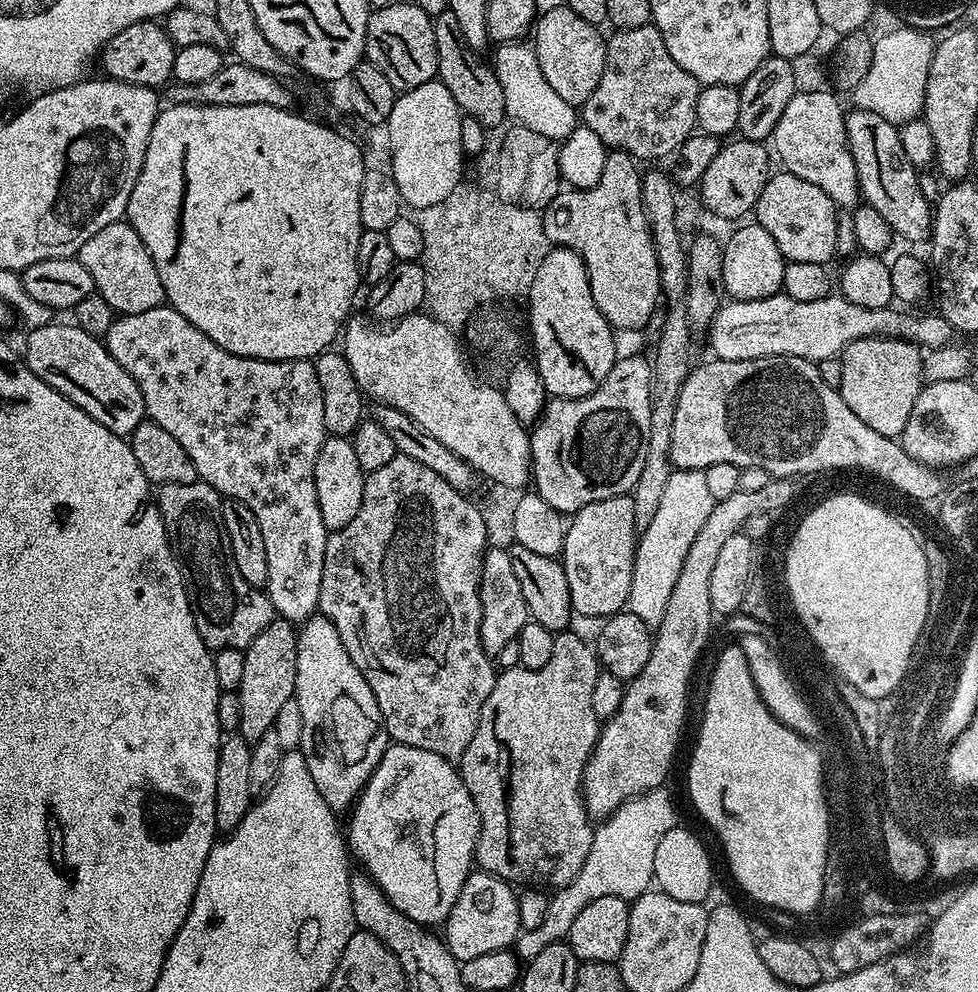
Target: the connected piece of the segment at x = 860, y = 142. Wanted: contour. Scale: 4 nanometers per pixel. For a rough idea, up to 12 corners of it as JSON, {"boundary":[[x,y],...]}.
{"boundary":[[845,115],[863,203],[897,237],[927,241],[933,205],[897,125]]}

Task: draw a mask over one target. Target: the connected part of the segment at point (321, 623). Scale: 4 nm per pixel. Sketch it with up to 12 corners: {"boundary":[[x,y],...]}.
{"boundary":[[334,622],[296,634],[298,751],[351,809],[390,743]]}

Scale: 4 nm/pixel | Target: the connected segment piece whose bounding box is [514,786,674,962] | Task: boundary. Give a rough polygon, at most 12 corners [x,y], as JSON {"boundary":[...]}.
{"boundary":[[661,786],[607,817],[608,837],[578,878],[551,893],[514,951],[533,960],[567,941],[597,898],[653,887],[654,850],[674,824]]}

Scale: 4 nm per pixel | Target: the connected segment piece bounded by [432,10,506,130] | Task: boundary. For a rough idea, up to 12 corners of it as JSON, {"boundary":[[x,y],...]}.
{"boundary":[[451,10],[433,19],[438,79],[485,130],[506,120],[495,71]]}

